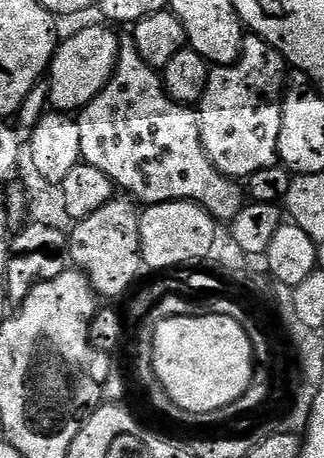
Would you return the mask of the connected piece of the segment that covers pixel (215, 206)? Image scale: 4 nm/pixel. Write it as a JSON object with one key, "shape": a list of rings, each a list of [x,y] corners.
{"shape":[[[133,40],[121,42],[118,68],[110,76],[110,82],[77,114],[80,127],[80,151],[85,164],[96,167],[112,179],[123,194],[129,195],[143,206],[159,205],[165,201],[195,201],[203,205],[210,216],[219,222],[229,222],[244,204],[244,189],[237,180],[226,177],[208,159],[202,136],[198,130],[197,112],[189,105],[179,105],[166,93],[162,78],[154,68],[138,54]]]}

